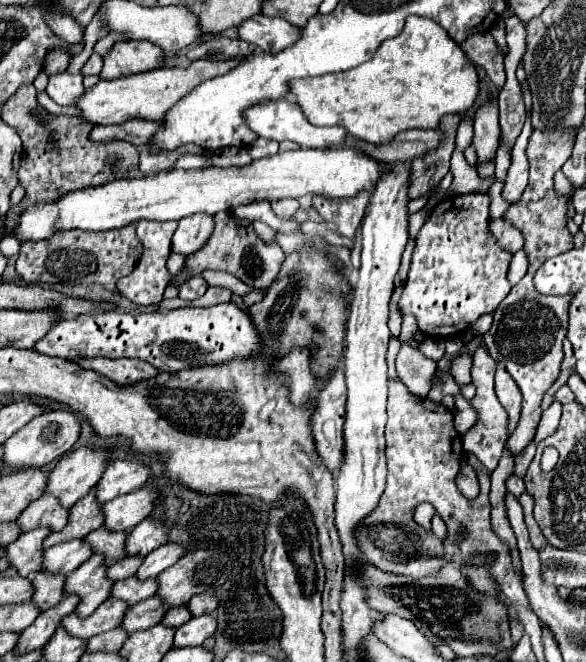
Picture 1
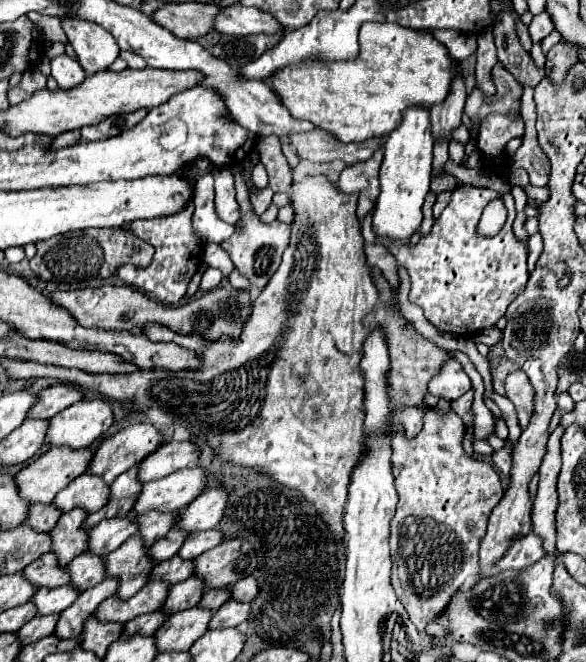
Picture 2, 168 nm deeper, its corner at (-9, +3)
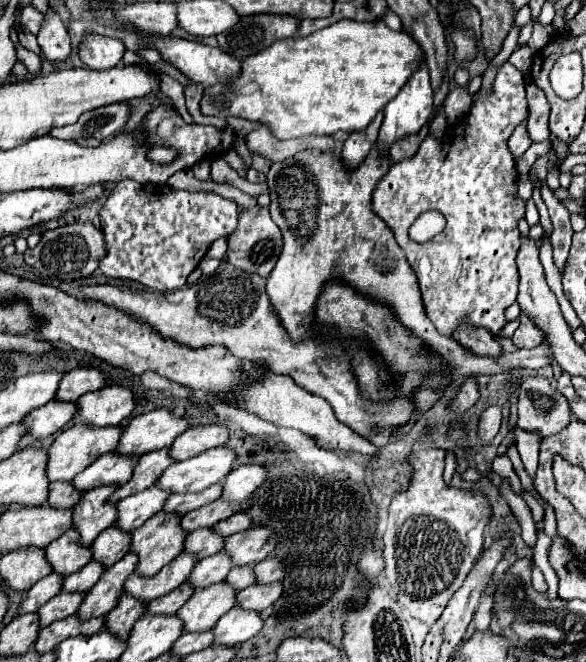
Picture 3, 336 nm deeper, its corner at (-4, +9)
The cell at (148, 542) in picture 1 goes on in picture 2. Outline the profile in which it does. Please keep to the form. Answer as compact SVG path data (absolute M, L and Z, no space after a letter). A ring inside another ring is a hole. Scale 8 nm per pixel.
M223 487L203 491L193 503L183 507L181 519L173 529L187 529L187 531L205 531L219 525L223 519L223 509L227 507L229 493Z

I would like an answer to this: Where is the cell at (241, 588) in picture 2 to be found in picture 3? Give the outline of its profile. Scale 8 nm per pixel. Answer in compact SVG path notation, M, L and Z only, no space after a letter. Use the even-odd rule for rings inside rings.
M264 559L264 561L256 563L254 577L256 577L258 585L270 585L270 583L282 579L282 571L284 571L282 563L278 563L276 559Z

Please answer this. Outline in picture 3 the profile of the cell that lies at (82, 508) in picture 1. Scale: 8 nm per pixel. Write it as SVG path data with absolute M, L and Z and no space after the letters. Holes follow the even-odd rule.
M162 449L162 451L152 451L152 453L146 453L138 459L136 467L134 467L134 473L130 477L130 481L122 487L118 487L112 497L110 497L110 503L118 503L120 499L128 497L128 495L134 495L138 491L144 491L148 487L152 487L154 479L158 479L158 475L162 475L162 471L166 467L172 465L172 459L168 457L168 449Z

